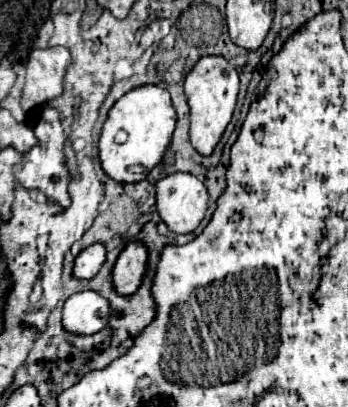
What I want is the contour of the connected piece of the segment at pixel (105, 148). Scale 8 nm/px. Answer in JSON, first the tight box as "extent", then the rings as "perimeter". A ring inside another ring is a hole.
{"extent":[98,85,178,183],"perimeter":[[[142,85],[142,87],[128,91],[126,95],[122,95],[110,109],[108,119],[102,127],[100,143],[98,143],[100,163],[102,163],[104,173],[120,183],[138,183],[144,177],[148,177],[148,173],[162,161],[162,157],[172,141],[172,133],[176,129],[176,119],[178,117],[172,107],[170,93],[164,87]],[[120,129],[124,129],[128,133],[126,143],[114,141],[114,137]]]}

